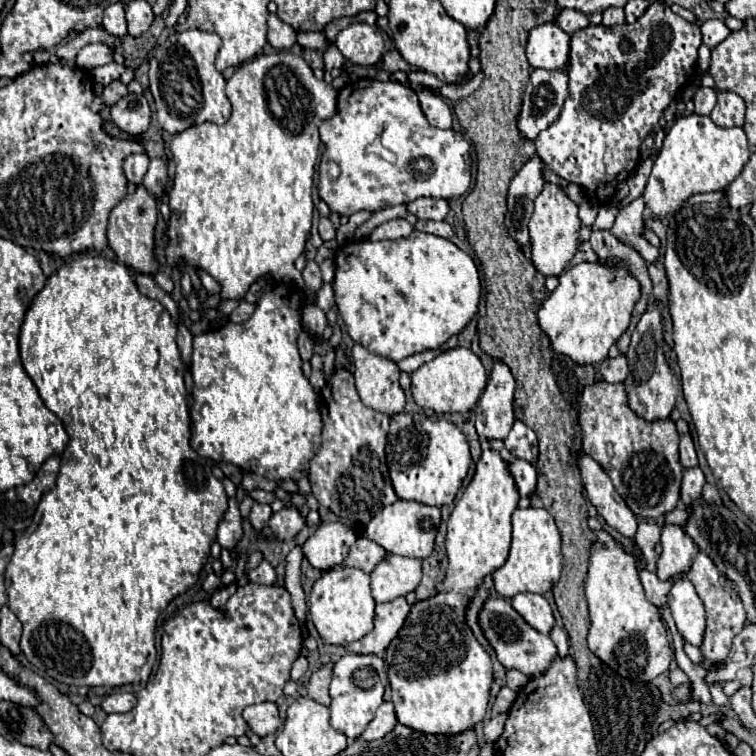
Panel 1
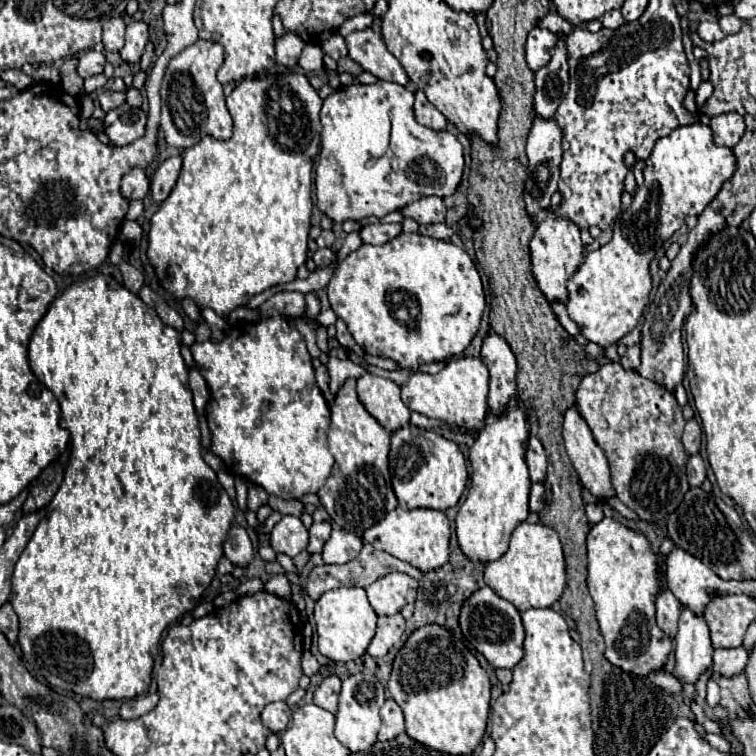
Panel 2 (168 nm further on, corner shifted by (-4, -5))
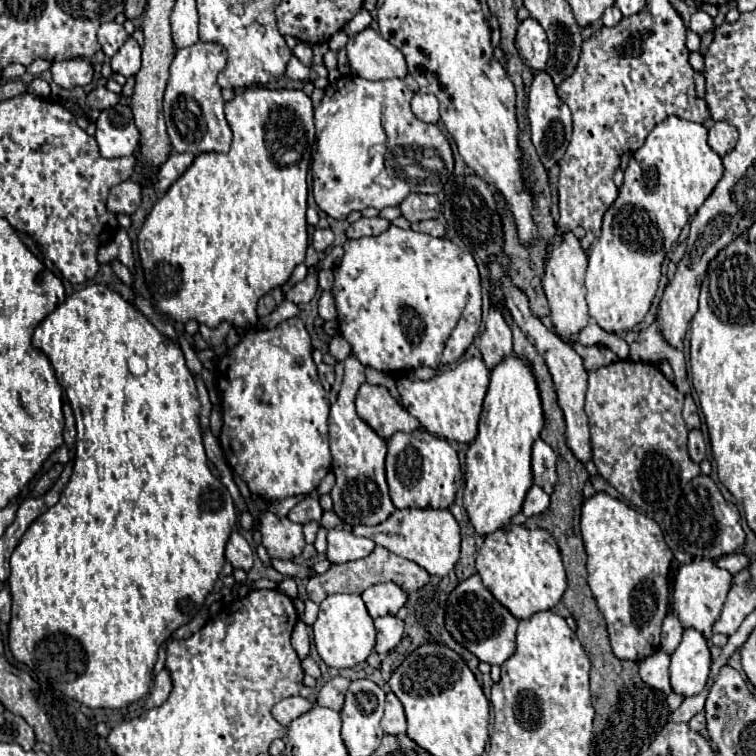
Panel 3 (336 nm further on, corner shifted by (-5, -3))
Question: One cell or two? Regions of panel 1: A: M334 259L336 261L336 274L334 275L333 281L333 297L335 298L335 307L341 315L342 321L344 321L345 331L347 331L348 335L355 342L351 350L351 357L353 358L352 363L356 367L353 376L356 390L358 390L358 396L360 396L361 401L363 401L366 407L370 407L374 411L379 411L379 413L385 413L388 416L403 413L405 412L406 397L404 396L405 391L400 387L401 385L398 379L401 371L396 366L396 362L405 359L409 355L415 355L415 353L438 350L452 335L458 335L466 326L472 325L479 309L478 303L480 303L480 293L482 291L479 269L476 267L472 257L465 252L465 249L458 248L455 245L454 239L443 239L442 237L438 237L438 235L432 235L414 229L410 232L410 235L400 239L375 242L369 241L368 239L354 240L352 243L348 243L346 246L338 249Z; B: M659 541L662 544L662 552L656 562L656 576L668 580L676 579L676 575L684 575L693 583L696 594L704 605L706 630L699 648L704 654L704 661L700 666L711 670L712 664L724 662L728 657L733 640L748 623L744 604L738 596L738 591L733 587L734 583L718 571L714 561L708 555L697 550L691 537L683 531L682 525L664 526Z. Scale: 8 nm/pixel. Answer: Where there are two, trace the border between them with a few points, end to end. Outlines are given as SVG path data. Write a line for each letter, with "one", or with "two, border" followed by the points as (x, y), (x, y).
A: two, border (355, 343), (358, 342), (371, 352), (395, 362)
B: two, border (697, 550), (691, 563), (686, 576)

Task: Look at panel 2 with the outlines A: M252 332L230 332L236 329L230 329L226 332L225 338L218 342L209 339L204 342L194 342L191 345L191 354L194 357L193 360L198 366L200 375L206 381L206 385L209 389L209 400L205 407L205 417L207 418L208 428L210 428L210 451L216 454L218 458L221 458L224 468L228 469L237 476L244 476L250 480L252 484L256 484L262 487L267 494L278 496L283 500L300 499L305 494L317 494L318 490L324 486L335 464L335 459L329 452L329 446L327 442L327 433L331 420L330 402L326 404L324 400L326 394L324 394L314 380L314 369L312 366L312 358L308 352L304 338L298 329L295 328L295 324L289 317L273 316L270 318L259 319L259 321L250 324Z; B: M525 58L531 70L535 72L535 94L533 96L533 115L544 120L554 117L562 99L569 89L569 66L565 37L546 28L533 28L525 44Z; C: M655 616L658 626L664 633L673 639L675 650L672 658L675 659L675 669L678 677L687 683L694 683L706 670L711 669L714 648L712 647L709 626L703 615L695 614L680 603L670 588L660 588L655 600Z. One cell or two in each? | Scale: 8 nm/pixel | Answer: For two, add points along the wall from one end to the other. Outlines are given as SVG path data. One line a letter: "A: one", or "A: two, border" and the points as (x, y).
A: one
B: two, border (559, 35), (557, 44), (550, 52), (549, 60), (535, 72)
C: two, border (683, 606), (677, 619), (677, 629), (673, 638)

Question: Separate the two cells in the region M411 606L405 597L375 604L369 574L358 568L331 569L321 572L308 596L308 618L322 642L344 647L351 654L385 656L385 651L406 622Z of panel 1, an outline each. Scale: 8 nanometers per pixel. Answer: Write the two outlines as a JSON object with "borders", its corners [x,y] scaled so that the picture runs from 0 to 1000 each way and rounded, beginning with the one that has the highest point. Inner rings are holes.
{"borders":[[[[474,751],[438,753],[425,757],[407,788],[407,817],[426,849],[455,856],[479,845],[493,831],[496,795],[491,787],[488,759]]],[[[525,790],[511,798],[496,799],[493,831],[479,845],[459,854],[464,865],[492,865],[509,868],[509,861],[524,844],[529,831],[537,823],[544,802],[536,790]]]]}

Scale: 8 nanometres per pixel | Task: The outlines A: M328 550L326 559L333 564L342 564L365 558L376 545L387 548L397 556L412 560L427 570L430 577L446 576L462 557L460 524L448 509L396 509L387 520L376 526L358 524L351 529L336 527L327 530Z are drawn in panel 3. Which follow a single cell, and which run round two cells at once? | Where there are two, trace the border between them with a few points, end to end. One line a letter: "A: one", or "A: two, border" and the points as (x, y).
A: two, border (350, 529), (355, 535), (368, 537), (376, 544)

